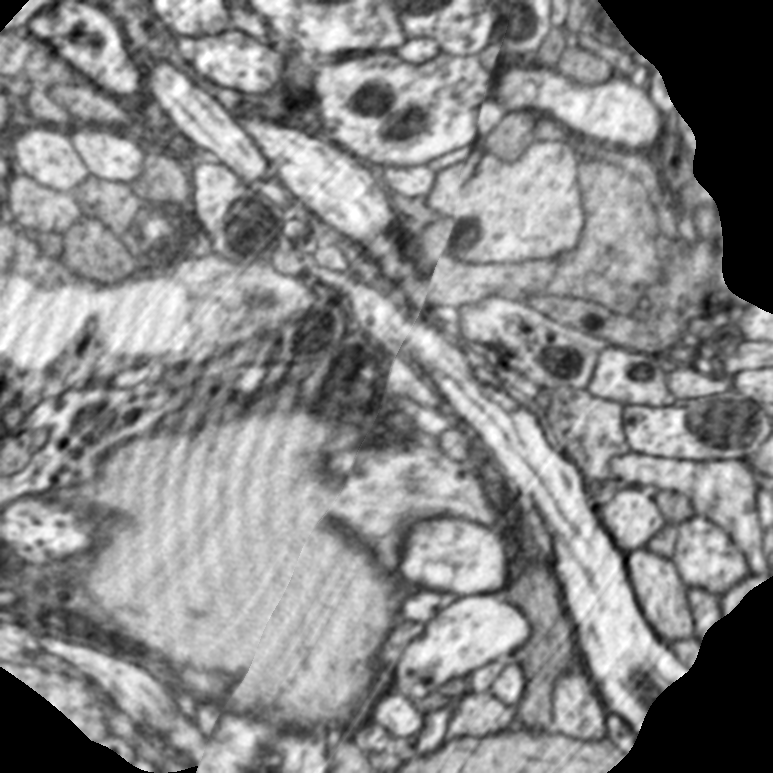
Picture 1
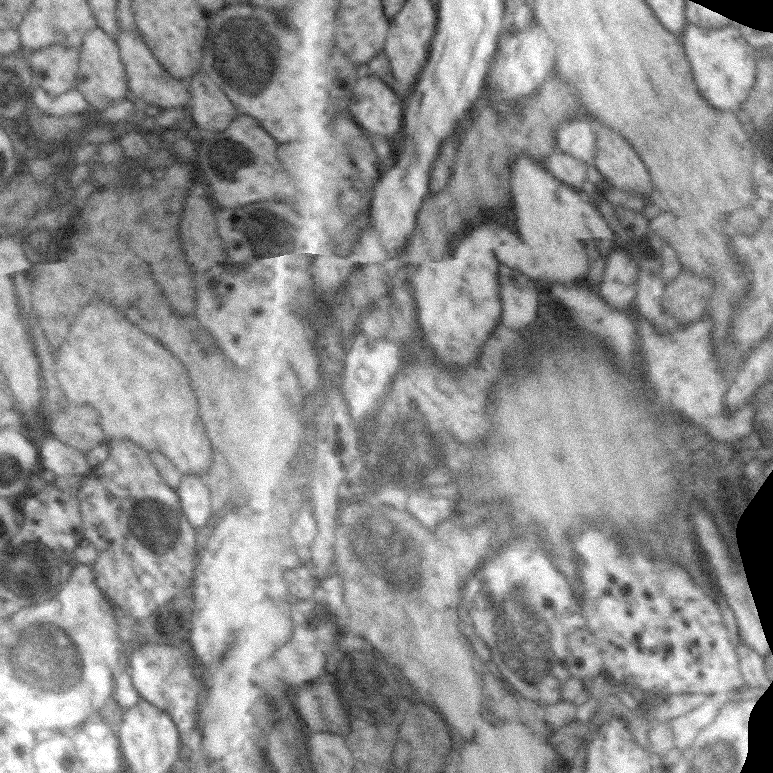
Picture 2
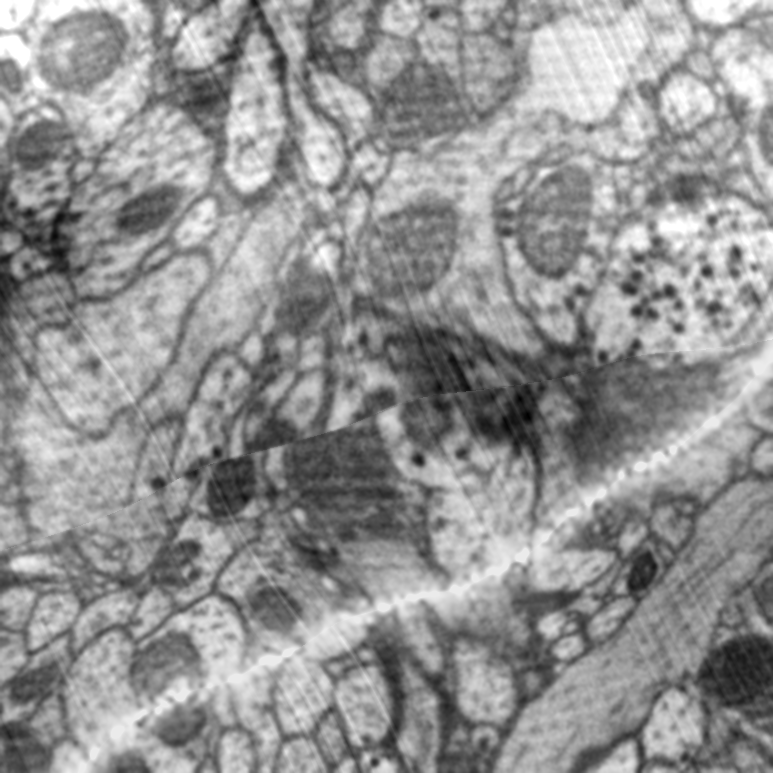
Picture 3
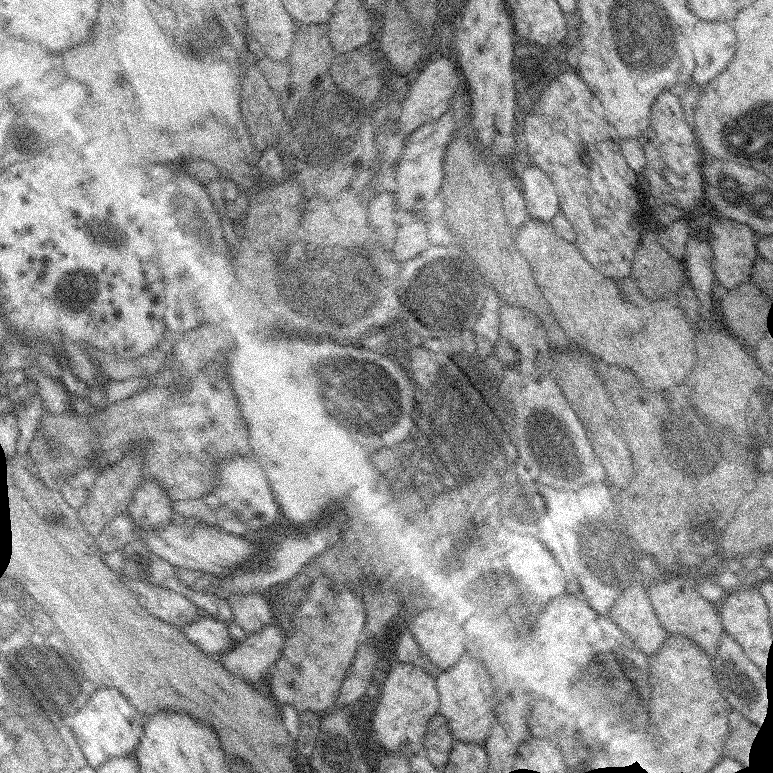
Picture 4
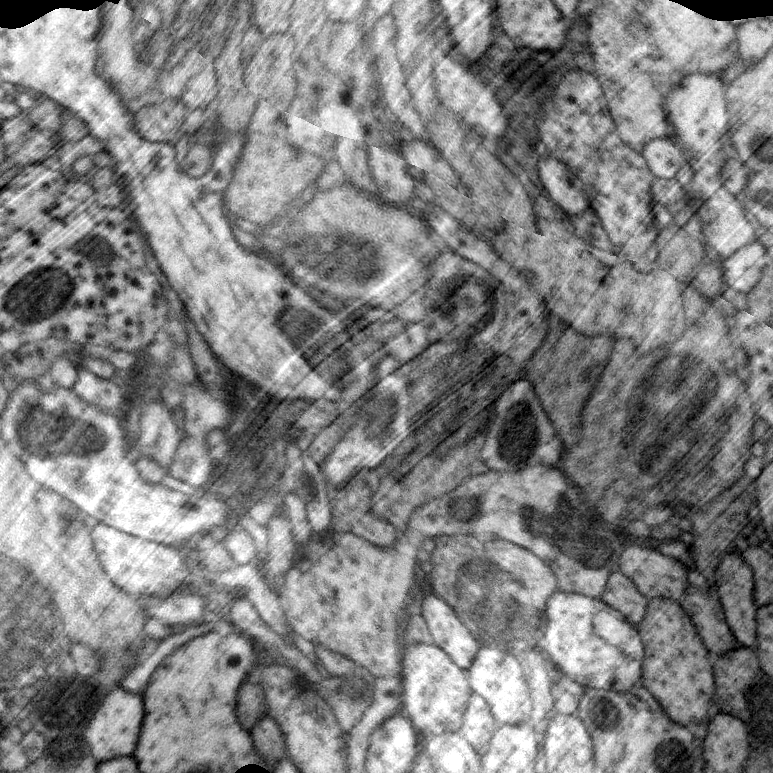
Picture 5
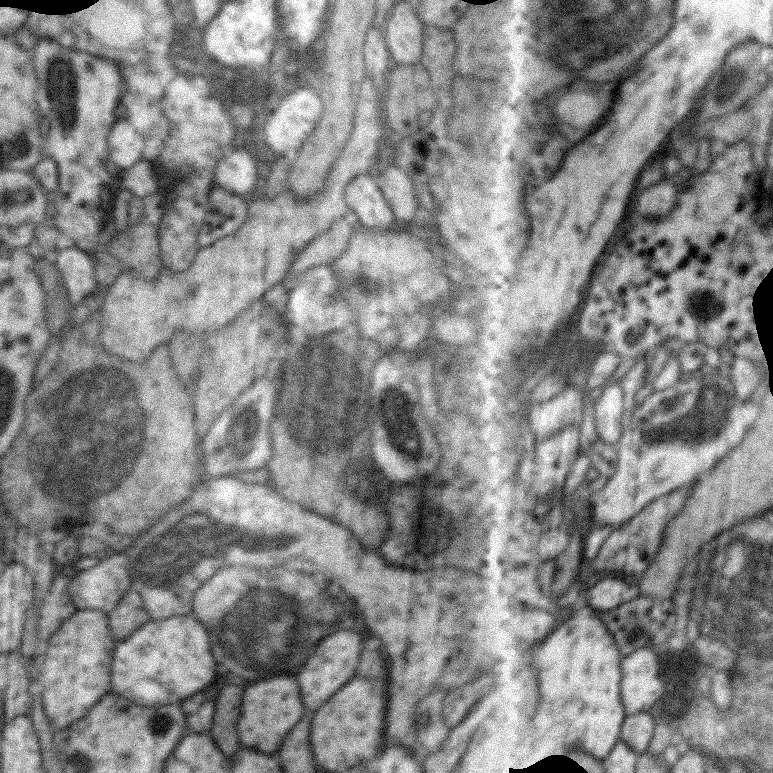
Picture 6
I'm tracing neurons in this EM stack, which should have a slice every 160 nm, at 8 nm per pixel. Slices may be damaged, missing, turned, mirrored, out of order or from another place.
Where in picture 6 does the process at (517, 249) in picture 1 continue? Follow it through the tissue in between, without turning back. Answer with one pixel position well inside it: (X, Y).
(138, 317)

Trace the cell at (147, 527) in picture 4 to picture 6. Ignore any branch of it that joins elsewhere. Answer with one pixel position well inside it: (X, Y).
(611, 419)

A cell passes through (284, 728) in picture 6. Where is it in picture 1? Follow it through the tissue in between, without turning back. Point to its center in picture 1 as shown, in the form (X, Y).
(699, 552)

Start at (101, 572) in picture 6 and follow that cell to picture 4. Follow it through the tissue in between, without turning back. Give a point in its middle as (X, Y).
(678, 607)

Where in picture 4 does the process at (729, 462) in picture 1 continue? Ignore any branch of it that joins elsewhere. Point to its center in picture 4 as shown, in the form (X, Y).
(509, 728)

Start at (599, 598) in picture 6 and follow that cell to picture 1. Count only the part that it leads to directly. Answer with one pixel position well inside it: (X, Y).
(509, 686)

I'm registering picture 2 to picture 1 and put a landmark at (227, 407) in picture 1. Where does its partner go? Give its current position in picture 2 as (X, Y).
(458, 530)

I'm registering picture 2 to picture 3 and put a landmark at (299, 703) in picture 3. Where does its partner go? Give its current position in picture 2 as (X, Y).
(361, 27)

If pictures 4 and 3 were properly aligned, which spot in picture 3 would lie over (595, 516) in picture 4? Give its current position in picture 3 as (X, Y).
(195, 531)

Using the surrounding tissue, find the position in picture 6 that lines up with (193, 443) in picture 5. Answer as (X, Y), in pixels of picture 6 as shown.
(579, 454)

